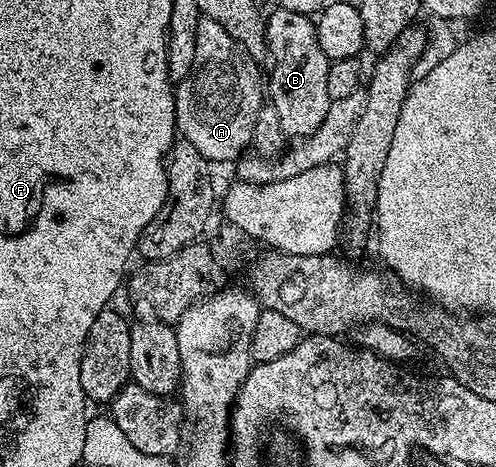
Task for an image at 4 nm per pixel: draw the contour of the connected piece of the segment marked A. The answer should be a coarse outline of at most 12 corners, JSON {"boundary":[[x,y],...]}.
{"boundary":[[200,18],[173,127],[208,163],[251,147],[265,79]]}

